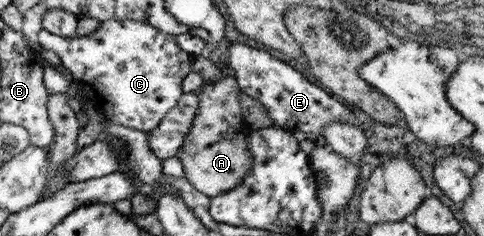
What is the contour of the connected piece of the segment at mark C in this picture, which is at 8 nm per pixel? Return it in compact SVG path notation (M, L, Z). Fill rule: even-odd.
M104 20L90 35L77 38L60 37L40 28L36 42L58 55L61 64L77 81L80 92L98 114L110 123L142 132L152 131L160 123L162 116L176 105L183 94L180 82L190 73L194 58L194 55L187 54L176 45L175 36L146 22L132 20Z

